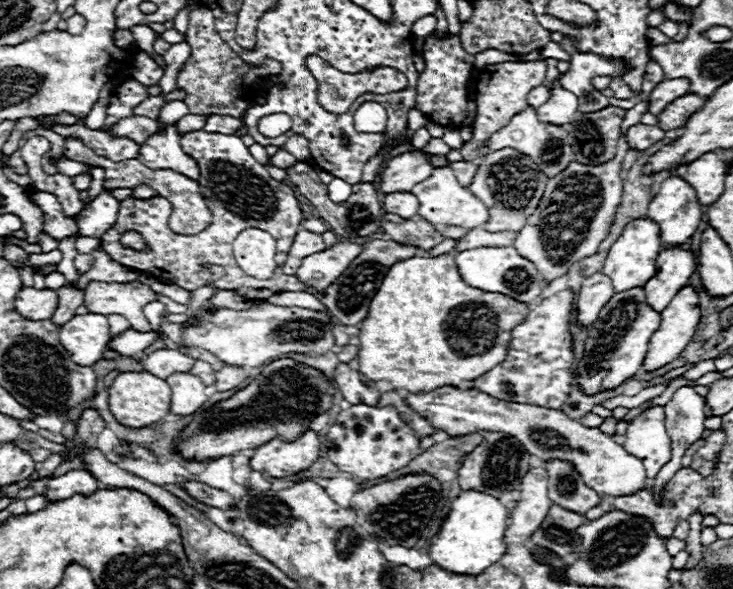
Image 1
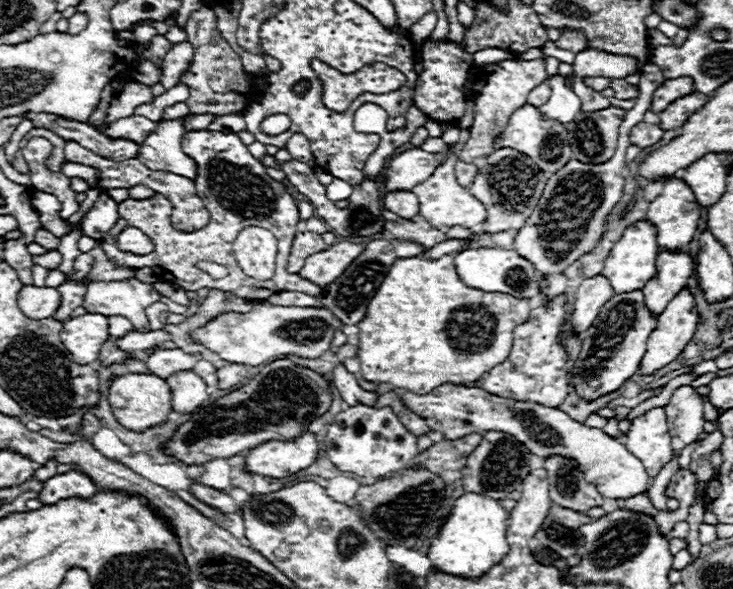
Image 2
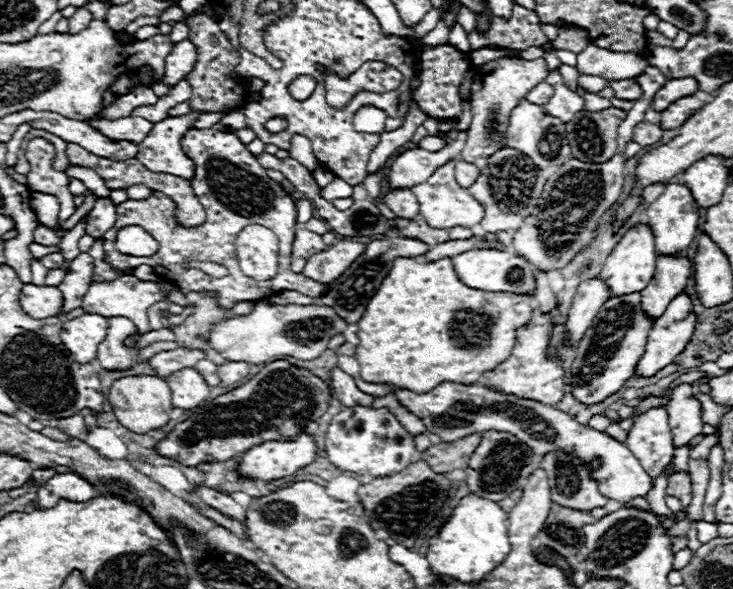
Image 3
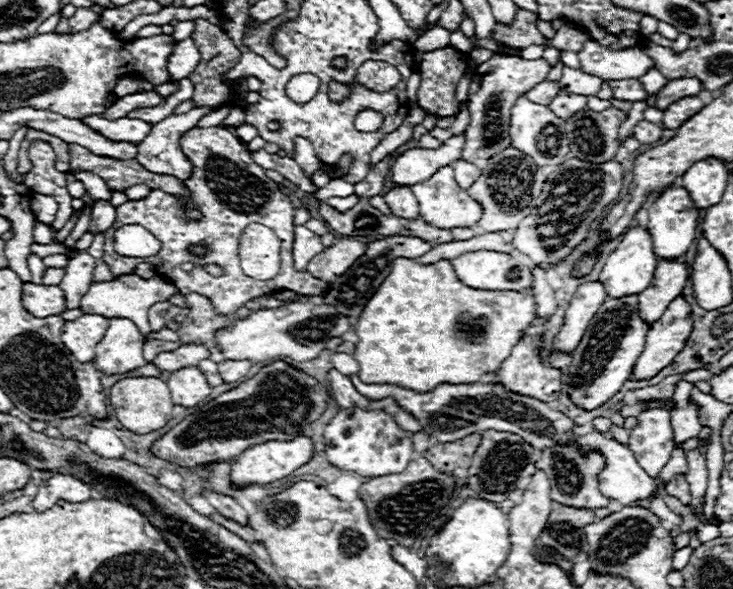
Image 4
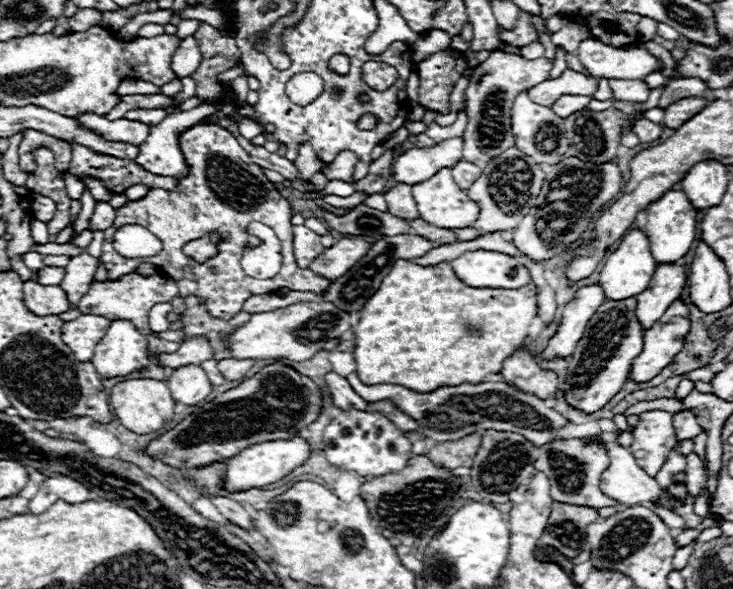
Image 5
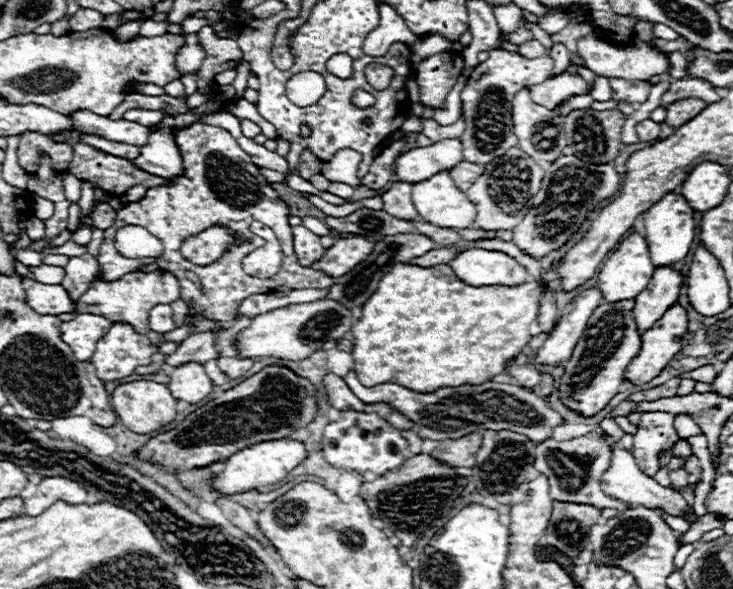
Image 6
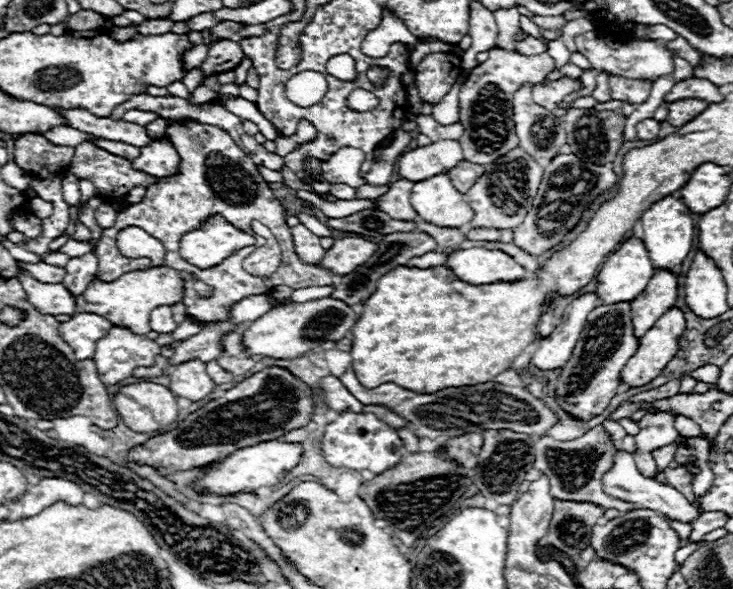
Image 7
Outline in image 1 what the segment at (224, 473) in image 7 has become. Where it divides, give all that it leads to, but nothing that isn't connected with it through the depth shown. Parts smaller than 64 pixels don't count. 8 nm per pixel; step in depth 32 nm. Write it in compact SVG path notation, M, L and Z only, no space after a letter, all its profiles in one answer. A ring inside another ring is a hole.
M306 430L300 438L292 442L270 440L254 450L250 466L256 472L270 474L272 478L286 478L298 474L318 460L320 440L318 434Z

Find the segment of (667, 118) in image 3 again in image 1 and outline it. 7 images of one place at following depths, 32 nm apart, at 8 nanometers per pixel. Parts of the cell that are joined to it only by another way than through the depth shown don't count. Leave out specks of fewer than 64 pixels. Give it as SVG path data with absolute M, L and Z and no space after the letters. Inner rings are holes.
M686 94L674 102L670 102L660 114L658 114L658 126L662 130L674 130L686 124L686 120L698 112L704 104L706 104L706 96L698 96L698 94Z

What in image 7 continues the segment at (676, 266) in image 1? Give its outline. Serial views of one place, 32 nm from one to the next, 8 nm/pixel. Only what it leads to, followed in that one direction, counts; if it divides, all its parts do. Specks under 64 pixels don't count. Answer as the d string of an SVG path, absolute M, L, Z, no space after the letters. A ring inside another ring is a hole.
M658 270L652 276L652 282L648 282L644 294L640 298L634 298L632 302L632 324L634 324L634 336L642 338L654 322L668 312L676 302L676 274L668 270Z

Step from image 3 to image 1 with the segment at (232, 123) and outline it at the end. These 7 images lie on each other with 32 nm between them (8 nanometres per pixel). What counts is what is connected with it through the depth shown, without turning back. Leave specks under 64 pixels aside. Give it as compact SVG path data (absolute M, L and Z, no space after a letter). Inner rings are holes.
M210 116L204 130L220 130L226 134L234 134L242 124L244 122L240 118L234 118L234 116Z

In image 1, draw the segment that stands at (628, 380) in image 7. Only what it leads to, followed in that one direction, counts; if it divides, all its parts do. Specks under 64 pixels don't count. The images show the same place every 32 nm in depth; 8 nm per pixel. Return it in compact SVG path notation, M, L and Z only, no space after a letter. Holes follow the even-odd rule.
M684 286L684 290L680 290L680 294L676 294L676 298L672 298L672 302L666 306L666 310L662 312L658 330L650 336L650 342L648 342L648 354L646 354L644 362L642 362L644 372L658 370L660 366L664 366L664 364L672 362L674 358L678 358L680 352L686 348L686 344L692 340L698 322L700 322L698 294L694 292L692 286Z

